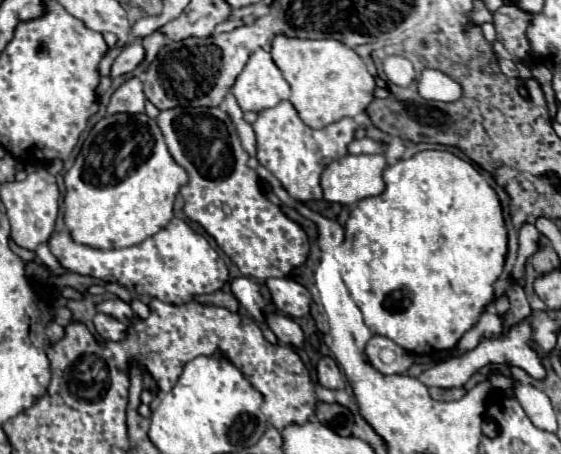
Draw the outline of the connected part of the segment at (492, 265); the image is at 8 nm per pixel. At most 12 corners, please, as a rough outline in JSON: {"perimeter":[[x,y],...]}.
{"perimeter":[[422,151],[350,211],[309,290],[410,353],[494,301],[500,199]]}

